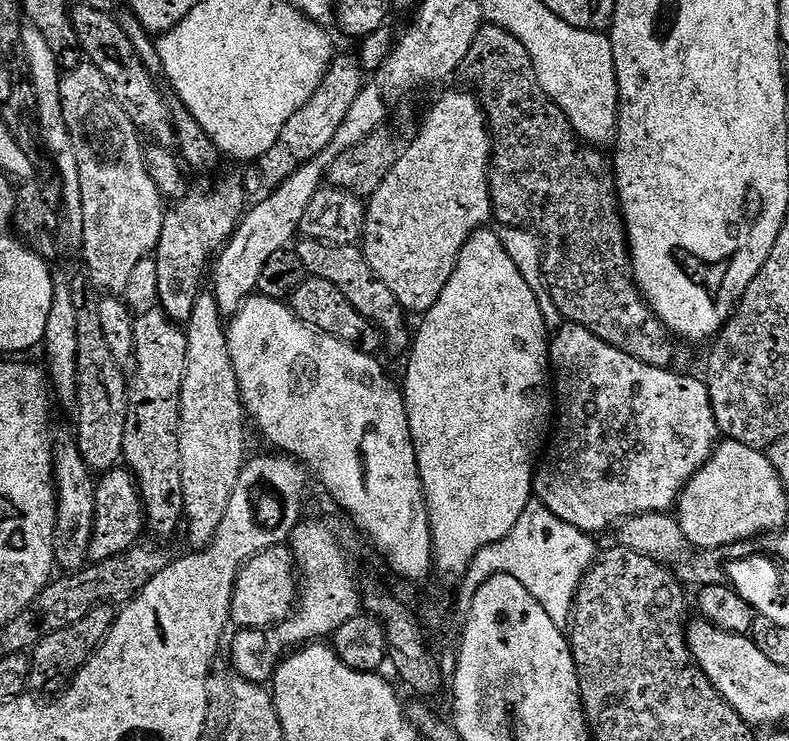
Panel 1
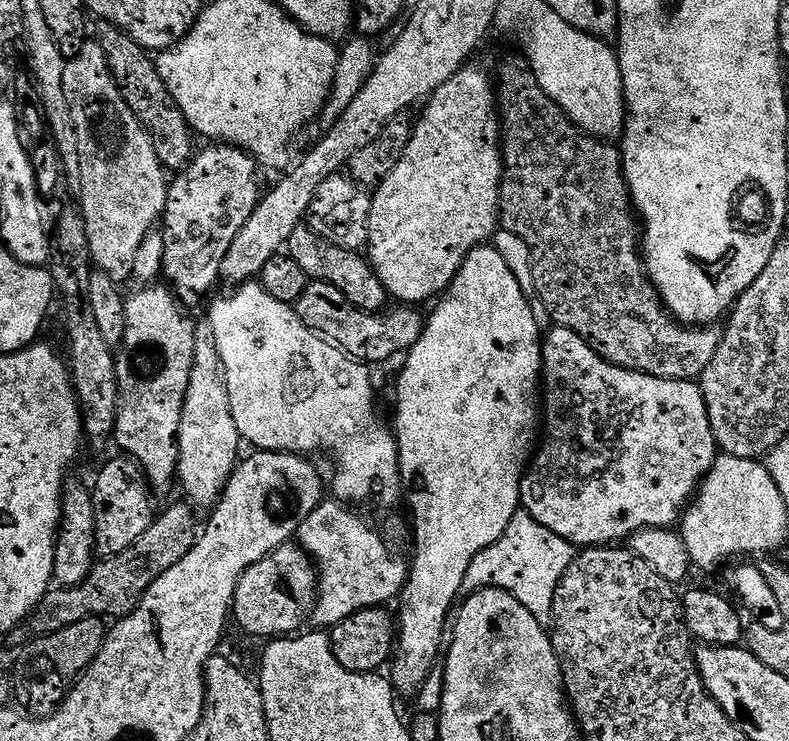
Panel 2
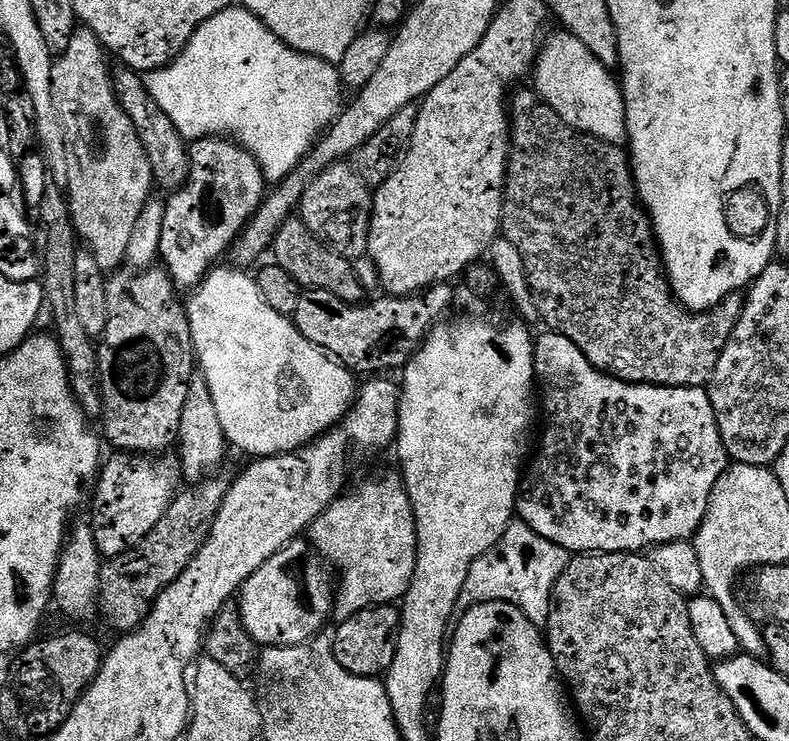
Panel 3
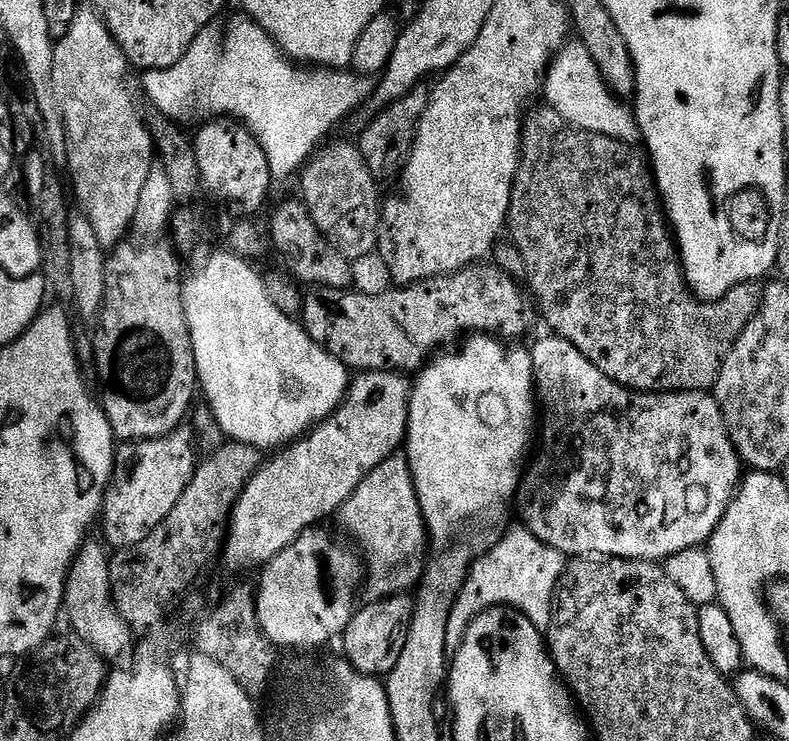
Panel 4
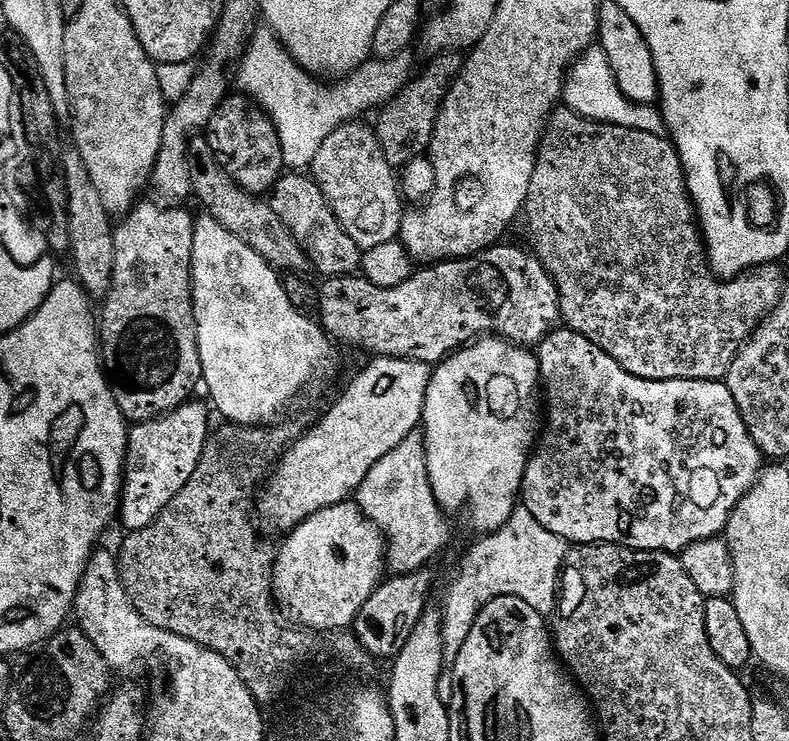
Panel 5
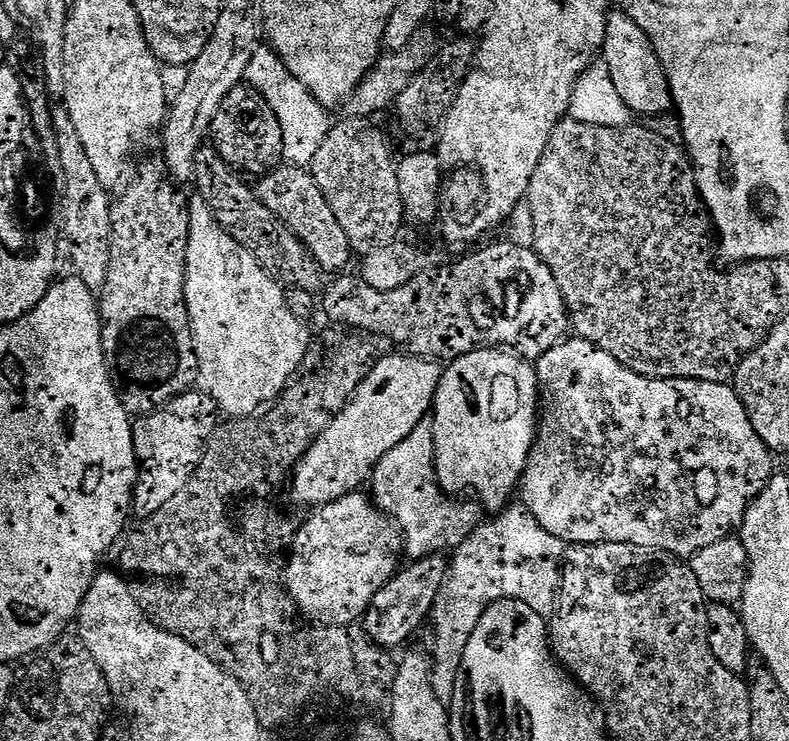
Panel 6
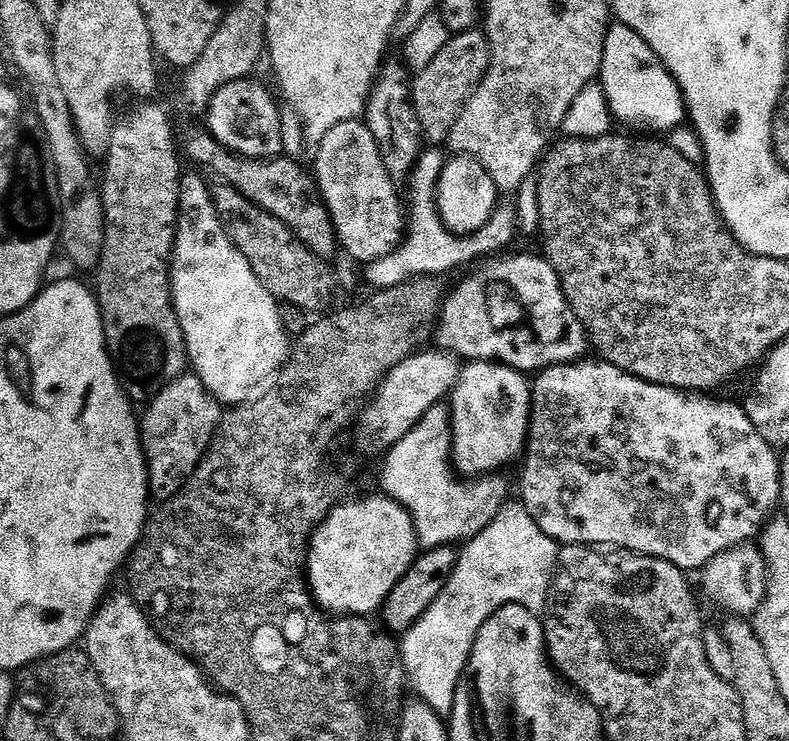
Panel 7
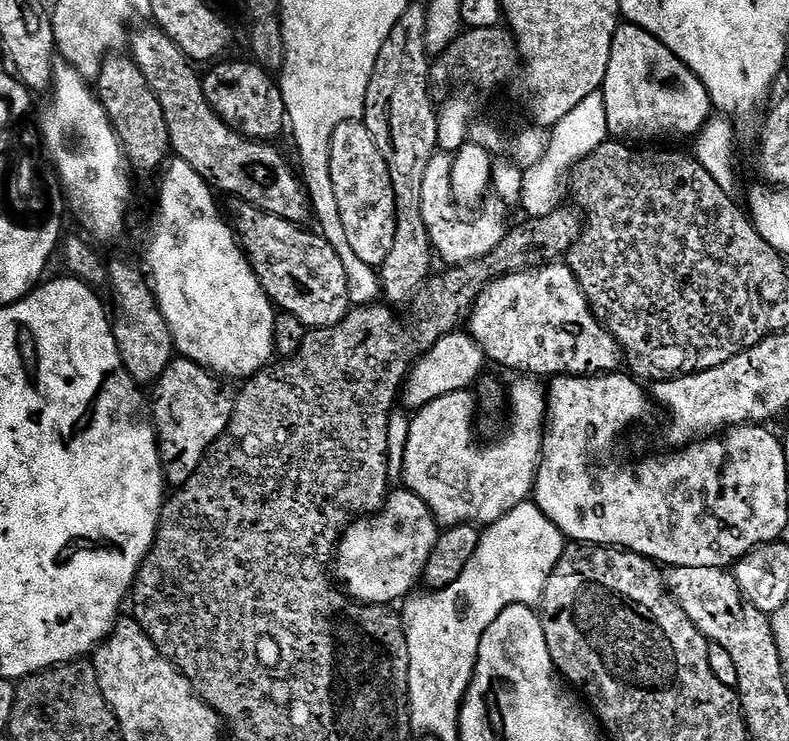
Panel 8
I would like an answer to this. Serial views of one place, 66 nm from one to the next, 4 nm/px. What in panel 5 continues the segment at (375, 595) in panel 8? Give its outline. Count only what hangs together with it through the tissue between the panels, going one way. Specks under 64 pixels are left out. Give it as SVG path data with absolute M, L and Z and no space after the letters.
M355 502L335 504L318 513L318 518L305 518L300 524L301 536L284 548L277 567L278 586L297 624L307 622L319 628L343 625L351 629L370 594L382 583L380 571L384 564L386 568L386 537Z

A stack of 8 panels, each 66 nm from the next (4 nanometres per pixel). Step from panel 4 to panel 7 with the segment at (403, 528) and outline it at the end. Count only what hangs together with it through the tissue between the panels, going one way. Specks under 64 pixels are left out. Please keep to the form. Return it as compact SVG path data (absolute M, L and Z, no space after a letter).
M441 402L426 410L426 414L413 426L410 434L406 434L406 438L399 440L383 457L378 480L384 483L383 495L397 500L410 513L416 527L419 547L427 550L447 544L459 545L473 540L478 533L486 530L486 526L490 526L490 522L509 499L508 484L502 477L500 474L489 474L464 479L458 475L452 462L452 414L449 405Z

